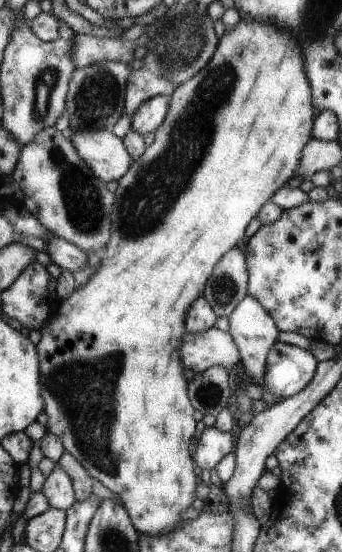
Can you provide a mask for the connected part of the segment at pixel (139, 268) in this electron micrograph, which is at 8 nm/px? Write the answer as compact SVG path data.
M241 19L233 30L225 31L223 42L219 42L219 54L214 56L215 62L209 62L194 77L178 85L174 94L169 97L170 109L166 121L155 130L154 142L134 160L130 170L119 178L114 193L114 206L111 208L110 242L107 242L106 249L101 252L102 259L96 260L99 263L97 272L89 277L87 284L83 284L69 298L61 301L54 315L38 329L41 340L37 347L39 359L42 360L42 392L46 403L44 412L49 416L48 431L64 442L65 451L73 454L83 464L89 476L121 498L127 513L134 520L135 530L151 536L175 530L183 521L183 511L191 506L193 498L197 498L197 476L193 472L196 463L191 458L191 438L195 434L197 422L193 420L193 400L187 396L187 380L183 376L182 358L179 356L187 310L204 294L207 280L214 273L219 258L235 247L253 216L257 216L257 212L270 201L273 194L295 175L302 164L303 150L311 140L311 126L314 126L314 98L311 98L310 82L303 68L301 50L293 37L289 36L289 32L279 30L271 24L263 24L259 20Z

